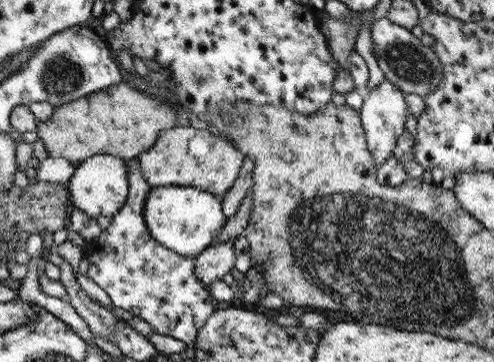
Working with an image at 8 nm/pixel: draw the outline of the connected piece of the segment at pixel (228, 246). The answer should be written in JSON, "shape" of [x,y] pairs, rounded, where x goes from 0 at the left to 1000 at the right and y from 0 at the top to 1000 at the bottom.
{"shape":[[[476,657],[457,660],[425,677],[393,713],[401,768],[417,787],[425,787],[431,773],[449,771],[476,735],[474,663]]]}

